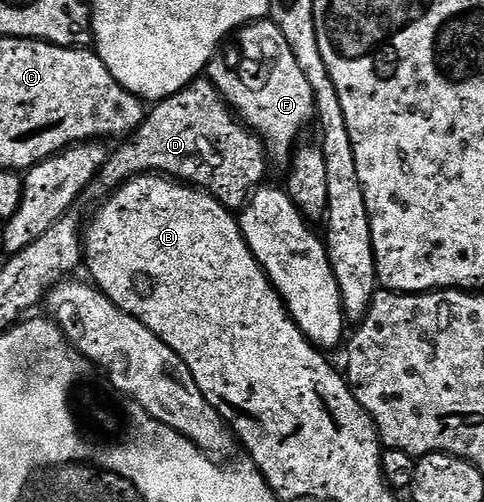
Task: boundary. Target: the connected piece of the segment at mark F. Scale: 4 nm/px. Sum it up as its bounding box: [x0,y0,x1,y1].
[208,19,316,161]

